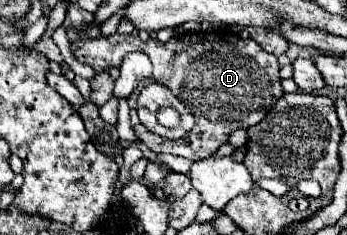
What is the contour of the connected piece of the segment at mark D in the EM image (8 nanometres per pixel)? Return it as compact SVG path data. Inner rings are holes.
M227 29L225 31L211 31L211 33L203 33L203 31L185 33L185 35L173 37L169 43L159 43L157 39L149 39L143 43L137 35L115 33L111 37L79 39L75 43L71 43L71 51L77 61L91 65L95 71L119 67L125 53L129 53L129 51L145 51L153 61L153 81L167 85L175 93L175 97L179 97L187 105L187 109L195 115L195 127L191 129L191 133L187 137L183 137L179 141L169 141L169 139L163 139L153 133L135 133L135 135L137 135L137 139L145 141L145 145L155 153L181 155L181 157L187 157L193 161L211 157L223 143L227 143L229 135L235 129L247 129L247 127L259 123L265 117L265 113L275 105L275 101L283 95L277 57L263 51L253 39L243 39Z

